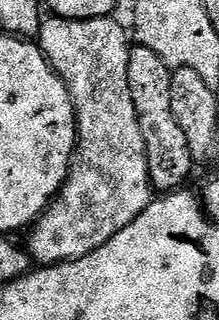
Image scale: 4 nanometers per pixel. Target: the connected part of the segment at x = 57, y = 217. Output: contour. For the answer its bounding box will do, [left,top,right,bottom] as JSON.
[27,17,155,265]

